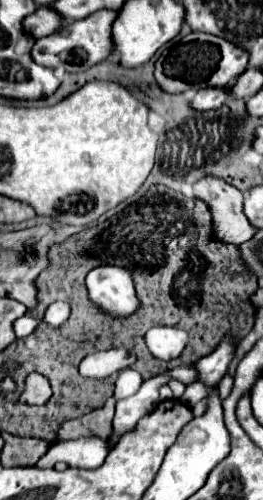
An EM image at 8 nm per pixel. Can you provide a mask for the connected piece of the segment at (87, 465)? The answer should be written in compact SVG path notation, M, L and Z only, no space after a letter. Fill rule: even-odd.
M82 437L74 440L64 440L64 442L54 442L50 444L48 452L37 462L38 468L53 468L56 462L65 462L70 467L90 469L102 466L104 458L108 454L108 440L98 437Z

